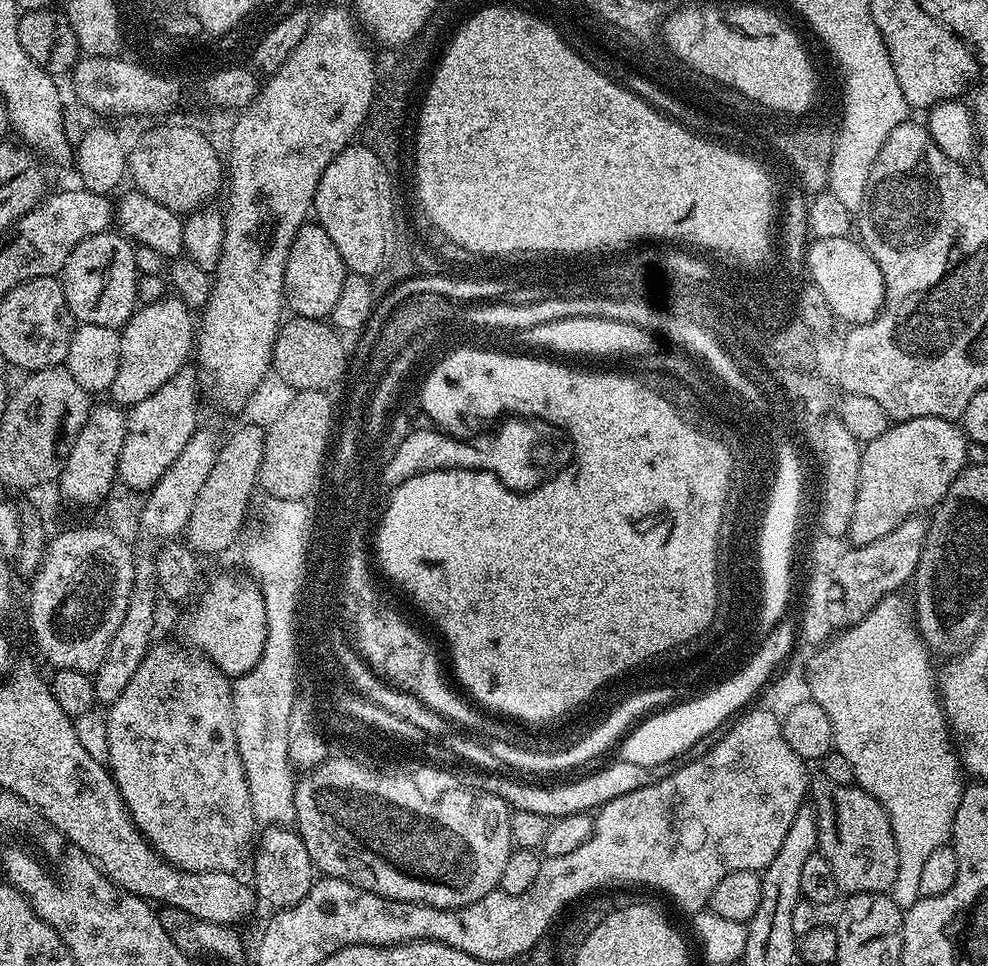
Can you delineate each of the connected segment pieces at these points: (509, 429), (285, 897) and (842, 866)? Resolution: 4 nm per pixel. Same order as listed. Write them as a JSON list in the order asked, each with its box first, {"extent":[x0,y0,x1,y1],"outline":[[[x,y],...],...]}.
[{"extent":[492,420,572,492],"outline":[[[508,420],[496,431],[500,440],[496,440],[496,448],[492,448],[492,473],[513,492],[532,492],[572,463],[571,439],[564,434],[548,432],[544,424],[535,424],[532,420]]]},{"extent":[250,826,314,909],"outline":[[[288,826],[265,827],[259,833],[258,843],[254,848],[254,856],[255,852],[256,861],[252,864],[250,880],[254,885],[257,897],[263,903],[265,900],[270,906],[269,909],[289,908],[302,902],[302,898],[306,898],[306,894],[311,890],[314,883],[314,875],[312,876],[314,865],[299,832]]]},{"extent":[810,774,898,893],"outline":[[[820,774],[811,781],[810,804],[816,814],[818,851],[834,869],[841,893],[891,893],[894,878],[898,878],[898,846],[880,803],[855,783],[839,785]]]}]

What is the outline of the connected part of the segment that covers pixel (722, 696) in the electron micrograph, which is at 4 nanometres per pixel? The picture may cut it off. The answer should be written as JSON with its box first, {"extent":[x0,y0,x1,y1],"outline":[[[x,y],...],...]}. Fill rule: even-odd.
{"extent":[619,688,744,766],"outline":[[[724,688],[724,692],[712,692],[695,704],[675,703],[651,713],[635,725],[619,745],[619,755],[626,762],[638,762],[638,766],[658,766],[662,762],[670,762],[670,758],[682,754],[682,750],[690,750],[698,738],[710,734],[716,726],[735,717],[744,707],[744,696],[732,696],[728,688]]]}

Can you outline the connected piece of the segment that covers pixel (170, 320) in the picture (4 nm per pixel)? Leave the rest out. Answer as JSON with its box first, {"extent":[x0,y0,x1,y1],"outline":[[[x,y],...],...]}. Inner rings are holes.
{"extent":[110,294,194,410],"outline":[[[169,294],[158,302],[137,307],[119,333],[121,357],[110,389],[110,400],[130,410],[142,402],[142,398],[150,398],[154,390],[166,386],[166,382],[189,363],[194,352],[194,312],[180,301],[179,296]]]}

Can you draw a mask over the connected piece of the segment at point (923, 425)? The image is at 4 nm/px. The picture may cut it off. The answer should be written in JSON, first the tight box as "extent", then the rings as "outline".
{"extent":[851,416,969,546],"outline":[[[929,416],[893,423],[885,432],[878,434],[878,438],[867,441],[860,454],[860,481],[852,515],[851,543],[856,546],[872,543],[883,535],[890,534],[895,527],[911,516],[935,509],[946,490],[950,490],[950,482],[954,482],[954,478],[969,463],[969,443],[959,423]]]}

